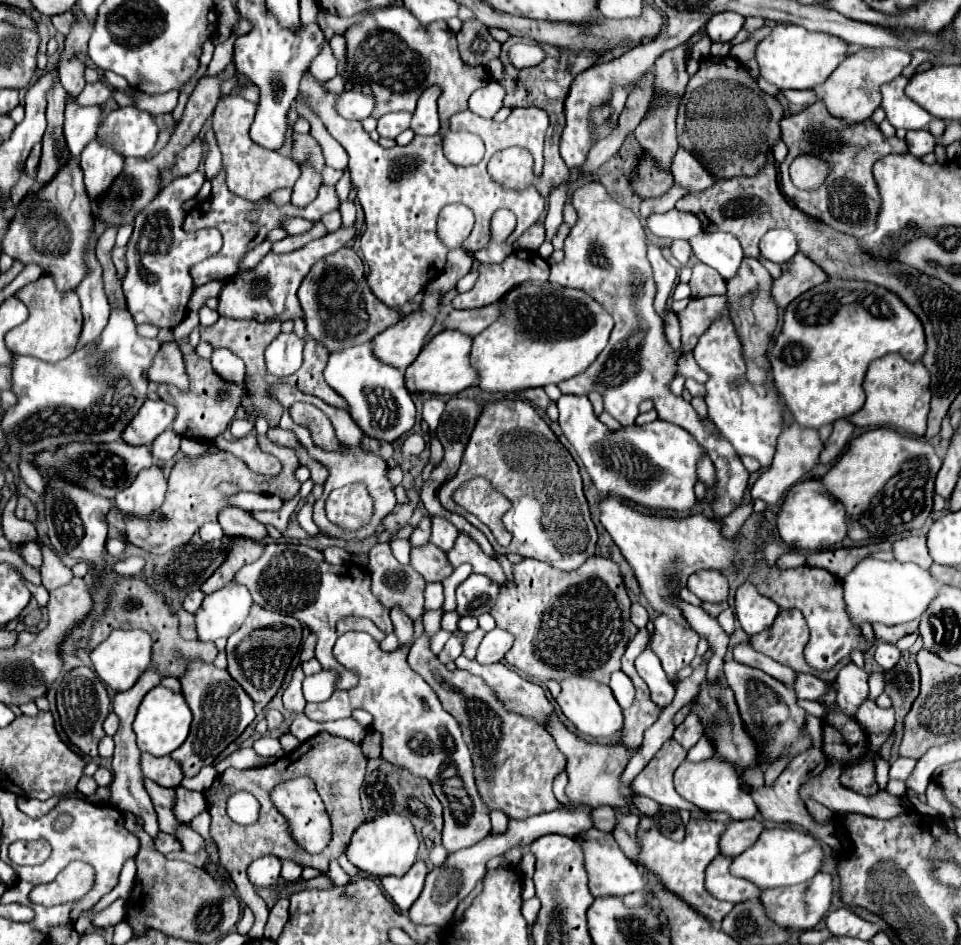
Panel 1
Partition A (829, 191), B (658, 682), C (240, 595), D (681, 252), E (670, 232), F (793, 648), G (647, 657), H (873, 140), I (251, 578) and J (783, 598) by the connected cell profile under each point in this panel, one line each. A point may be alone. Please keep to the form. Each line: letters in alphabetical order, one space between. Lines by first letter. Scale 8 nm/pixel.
A H
B G
C
D
E
F
I
J

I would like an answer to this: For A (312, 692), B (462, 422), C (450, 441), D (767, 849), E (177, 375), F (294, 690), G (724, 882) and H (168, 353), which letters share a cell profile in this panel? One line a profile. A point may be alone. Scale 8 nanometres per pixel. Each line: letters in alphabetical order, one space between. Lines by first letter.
A
B C
D
E H
F
G

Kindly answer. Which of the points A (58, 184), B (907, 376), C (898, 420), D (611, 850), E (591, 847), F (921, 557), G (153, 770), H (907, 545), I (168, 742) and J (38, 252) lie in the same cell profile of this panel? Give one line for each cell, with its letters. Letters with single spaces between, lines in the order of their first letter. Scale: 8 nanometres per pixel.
A J
B C
D E
F H
G
I

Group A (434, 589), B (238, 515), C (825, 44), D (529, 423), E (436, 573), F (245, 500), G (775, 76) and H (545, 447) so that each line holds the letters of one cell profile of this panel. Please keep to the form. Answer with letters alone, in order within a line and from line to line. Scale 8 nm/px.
A
B
C G
D H
E
F

